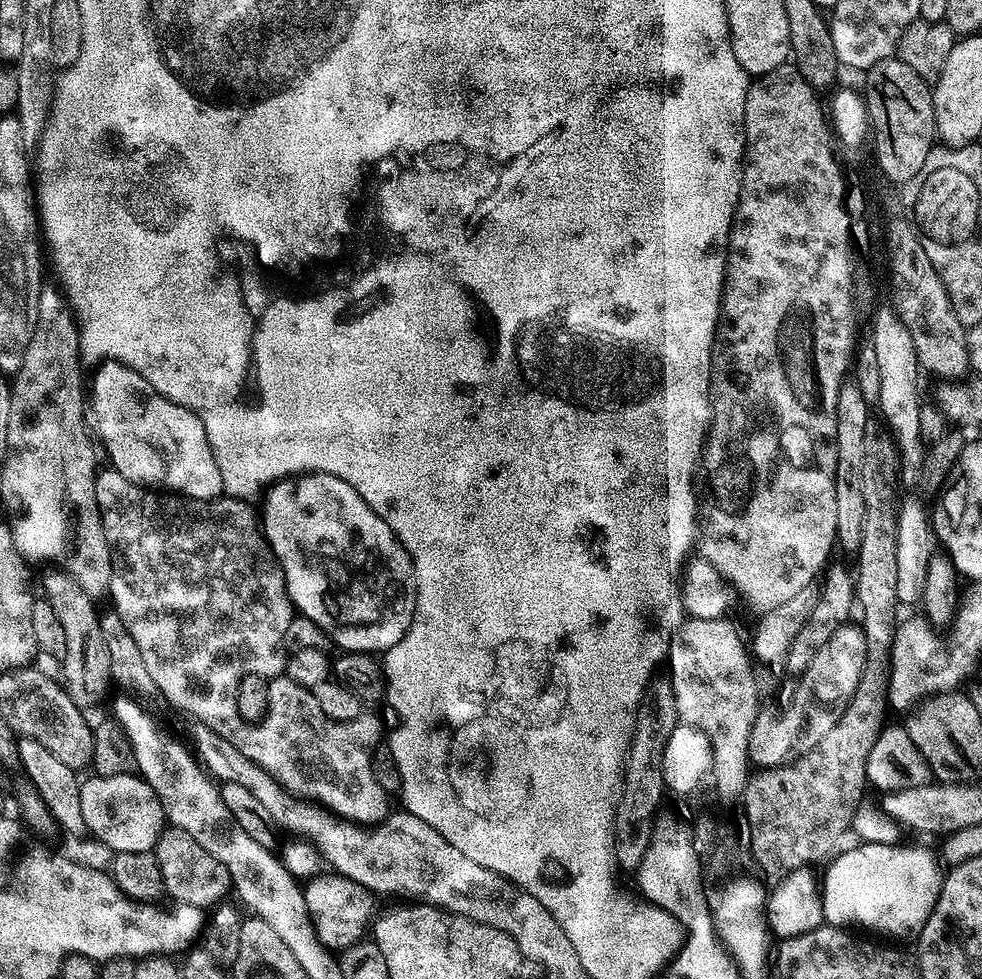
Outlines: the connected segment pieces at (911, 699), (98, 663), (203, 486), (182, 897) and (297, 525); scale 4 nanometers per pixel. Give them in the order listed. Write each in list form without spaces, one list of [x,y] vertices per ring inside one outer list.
[[[926,619],[908,620],[895,629],[890,653],[890,667],[886,672],[886,700],[898,711],[915,709],[921,702],[955,689],[959,682],[961,665],[942,648],[937,629]]]
[[[60,570],[57,576],[44,576],[40,584],[44,587],[43,599],[54,606],[54,614],[62,621],[66,633],[66,654],[62,661],[64,676],[62,683],[70,698],[82,710],[89,710],[104,700],[110,685],[110,657],[106,642],[102,640],[101,613],[96,610],[93,597],[86,594],[80,583],[68,571]]]
[[[117,360],[103,361],[103,363],[101,363],[93,372],[96,373],[94,373],[93,376],[91,373],[90,376],[90,424],[94,429],[95,439],[98,441],[103,455],[104,452],[108,455],[107,463],[115,472],[122,474],[122,478],[126,478],[130,482],[140,485],[142,488],[163,490],[168,494],[188,496],[192,500],[219,500],[221,496],[225,495],[224,483],[222,482],[222,470],[218,470],[218,462],[214,458],[214,450],[206,438],[206,430],[194,412],[190,411],[189,408],[178,406],[174,402],[170,402],[170,398],[158,394],[154,390],[154,386],[150,386],[150,382],[146,382],[146,378],[142,378],[142,374],[130,370],[130,366],[119,364]]]
[[[165,827],[160,837],[156,839],[154,851],[160,867],[160,881],[164,883],[164,891],[169,897],[173,896],[171,899],[175,903],[208,910],[221,903],[227,897],[224,895],[230,892],[232,879],[226,866],[222,866],[218,858],[206,854],[206,850],[202,850],[202,846],[198,846],[198,842],[194,842],[194,838],[186,834],[186,830]]]
[[[309,472],[277,480],[263,493],[262,531],[286,582],[293,609],[314,622],[344,652],[383,654],[406,634],[416,605],[416,575],[399,538],[342,478]]]

